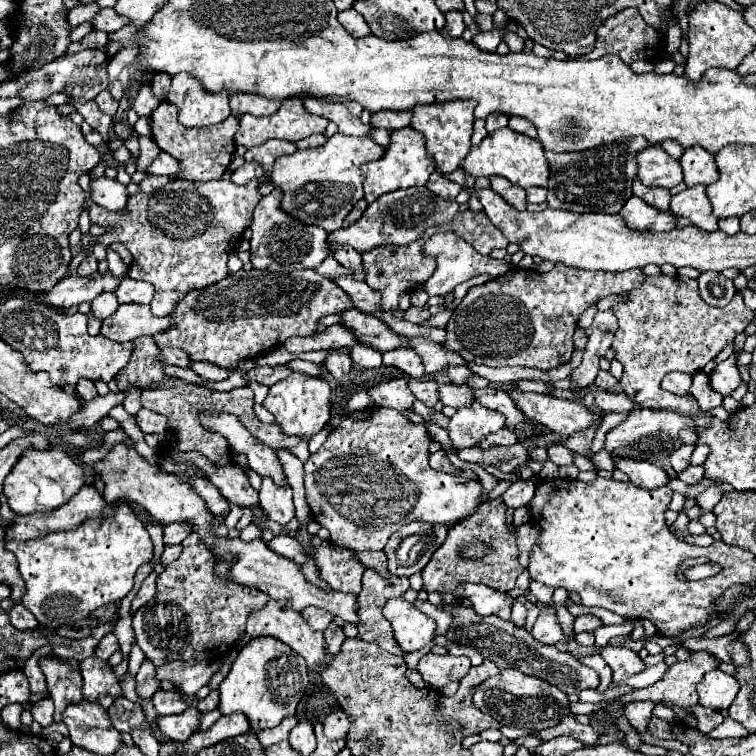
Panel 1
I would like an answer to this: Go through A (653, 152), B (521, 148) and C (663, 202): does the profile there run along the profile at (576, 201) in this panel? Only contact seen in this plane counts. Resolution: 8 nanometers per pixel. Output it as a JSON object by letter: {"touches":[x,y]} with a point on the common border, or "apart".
{"A":{"touches":[637,161]},"B":{"touches":[548,166]},"C":{"touches":[632,186]}}

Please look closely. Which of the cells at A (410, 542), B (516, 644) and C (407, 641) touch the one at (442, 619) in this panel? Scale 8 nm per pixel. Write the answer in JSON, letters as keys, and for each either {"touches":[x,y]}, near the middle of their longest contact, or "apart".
{"A":"apart","B":{"touches":[453,619]},"C":{"touches":[427,615]}}

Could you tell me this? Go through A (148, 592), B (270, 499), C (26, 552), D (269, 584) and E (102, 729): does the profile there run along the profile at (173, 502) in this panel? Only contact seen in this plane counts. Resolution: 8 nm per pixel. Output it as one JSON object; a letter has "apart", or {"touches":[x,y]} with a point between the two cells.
{"A":"apart","B":"apart","C":{"touches":[125,499]},"D":{"touches":[217,539]},"E":"apart"}

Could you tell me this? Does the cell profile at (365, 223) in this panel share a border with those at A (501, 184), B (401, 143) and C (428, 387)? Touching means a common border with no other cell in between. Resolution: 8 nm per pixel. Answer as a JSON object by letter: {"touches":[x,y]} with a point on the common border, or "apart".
{"A":"apart","B":{"touches":[396,190]},"C":"apart"}

